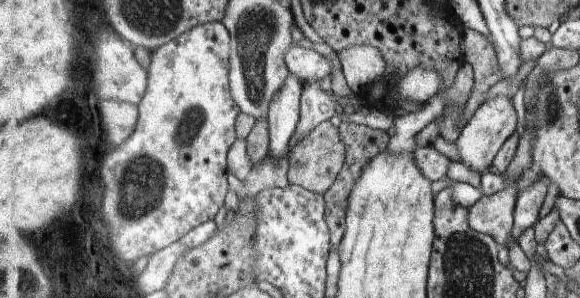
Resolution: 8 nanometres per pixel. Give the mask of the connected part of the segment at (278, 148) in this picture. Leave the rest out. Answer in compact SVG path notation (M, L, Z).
M293 74L284 82L284 87L275 95L268 114L268 131L270 134L269 154L275 159L284 159L290 151L290 142L293 140L300 121L301 99L305 82Z

